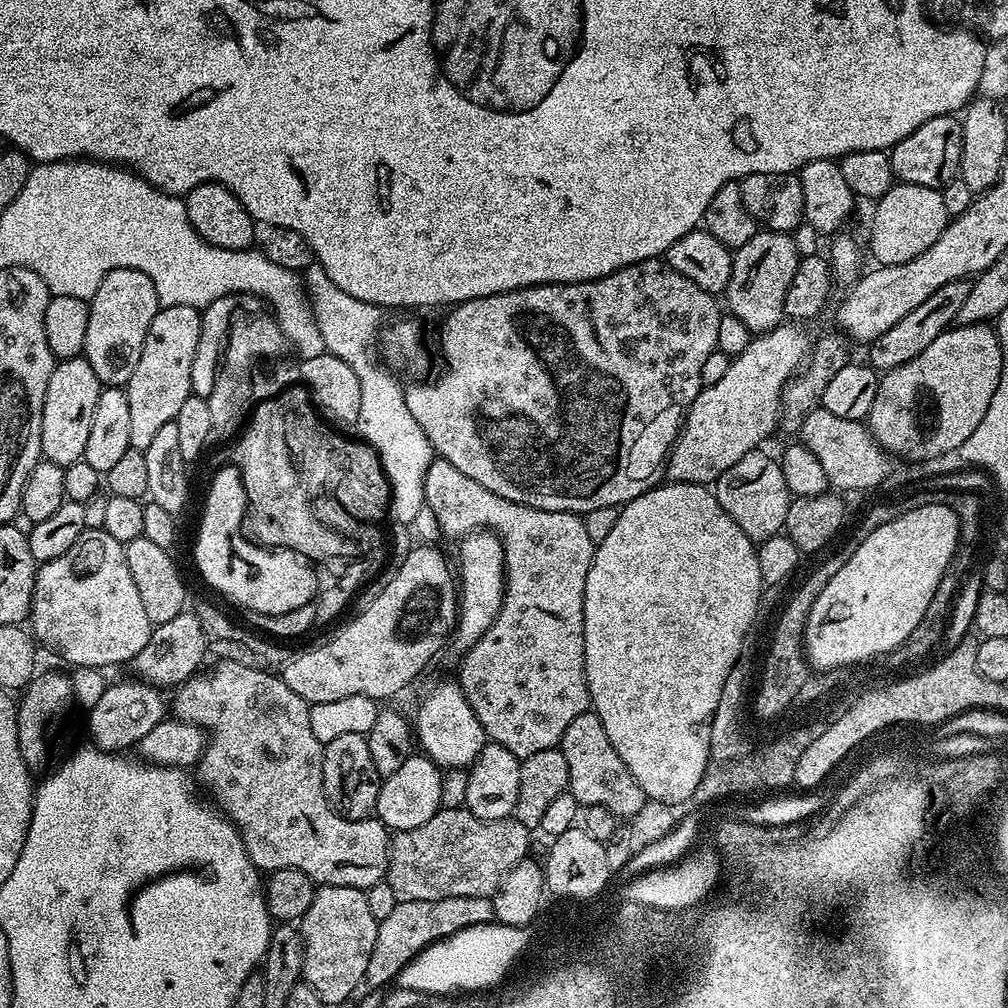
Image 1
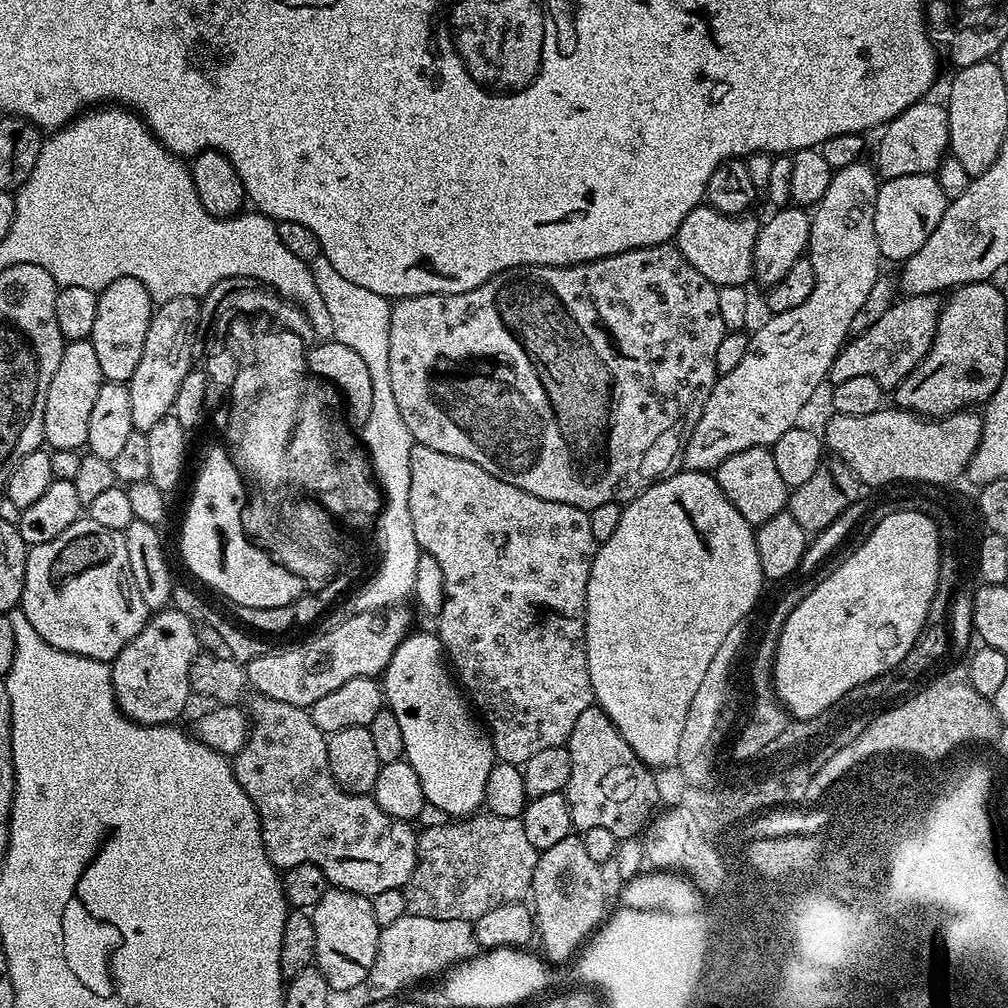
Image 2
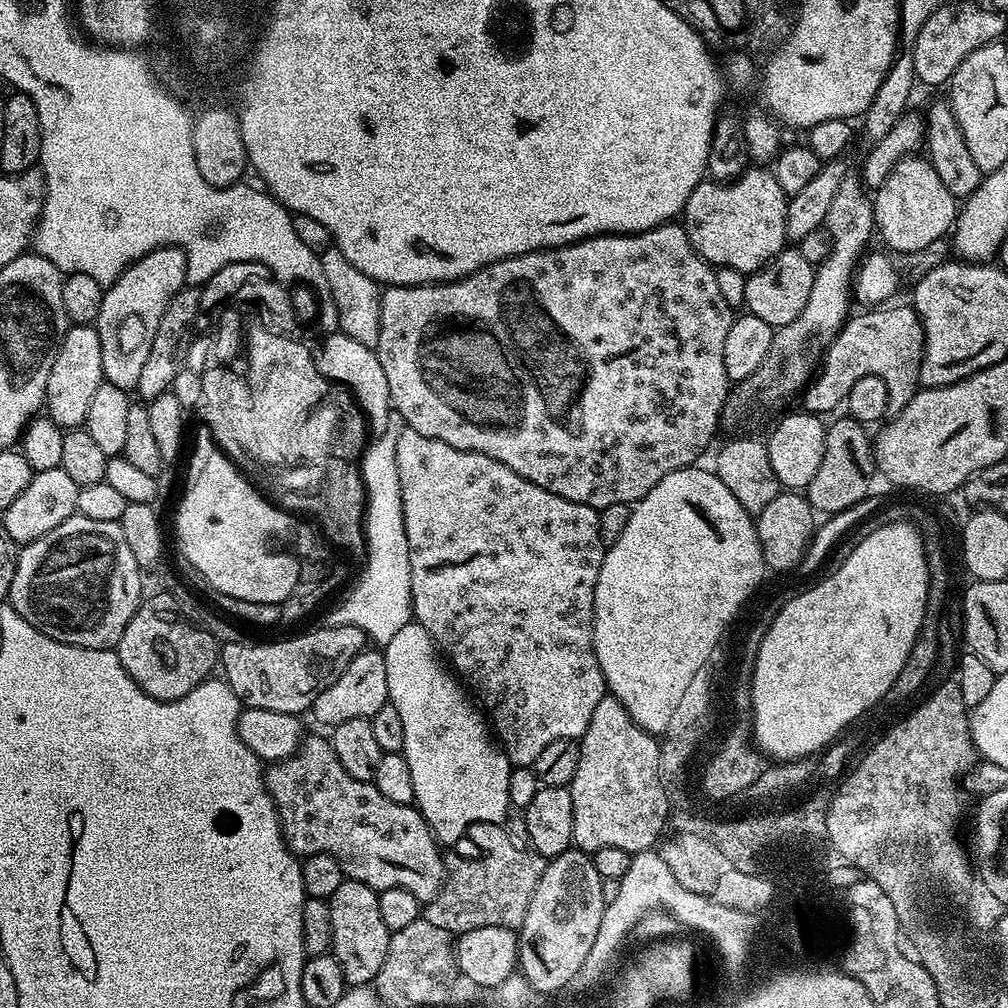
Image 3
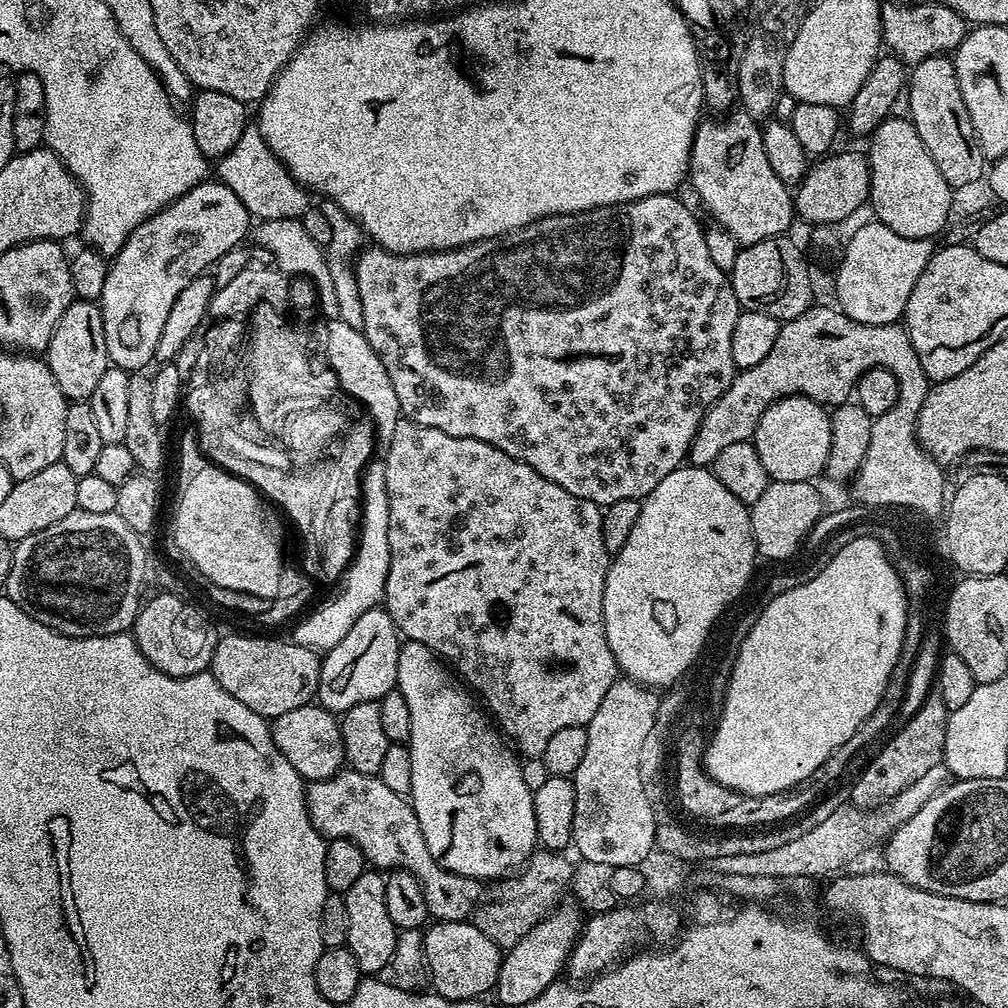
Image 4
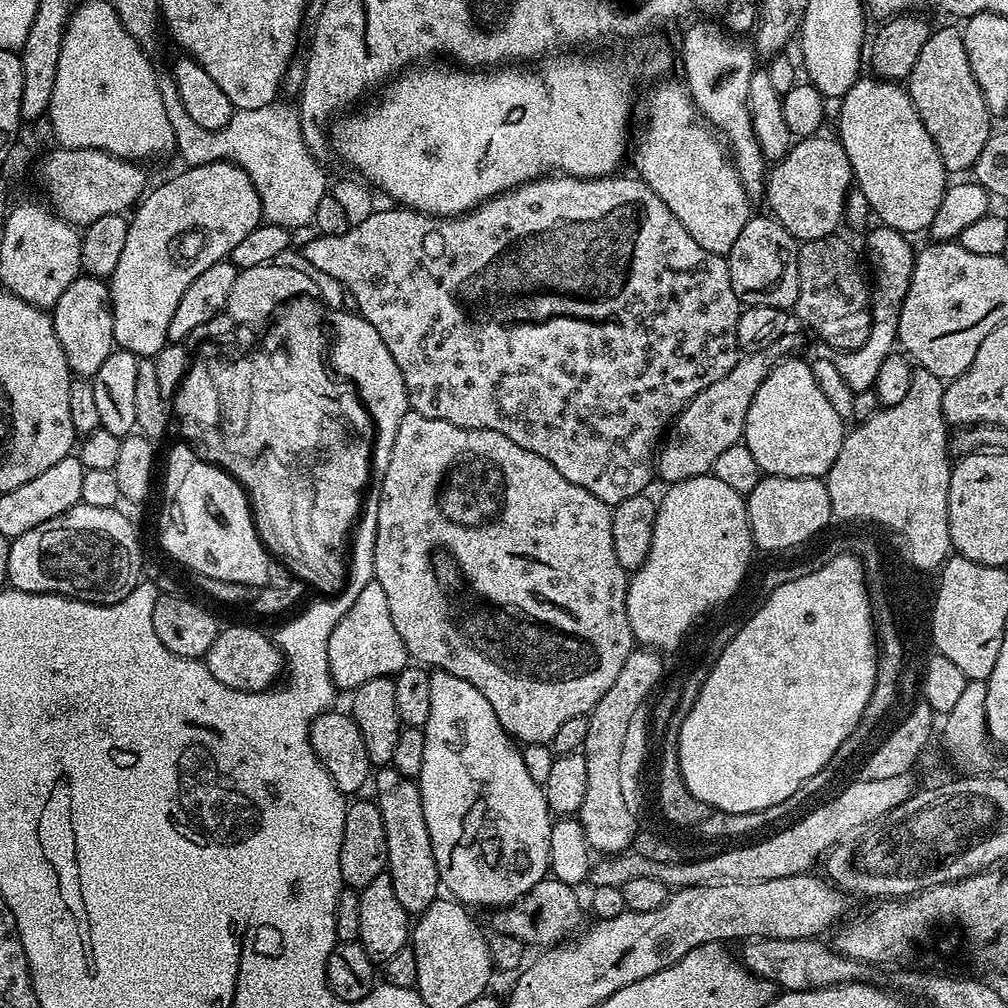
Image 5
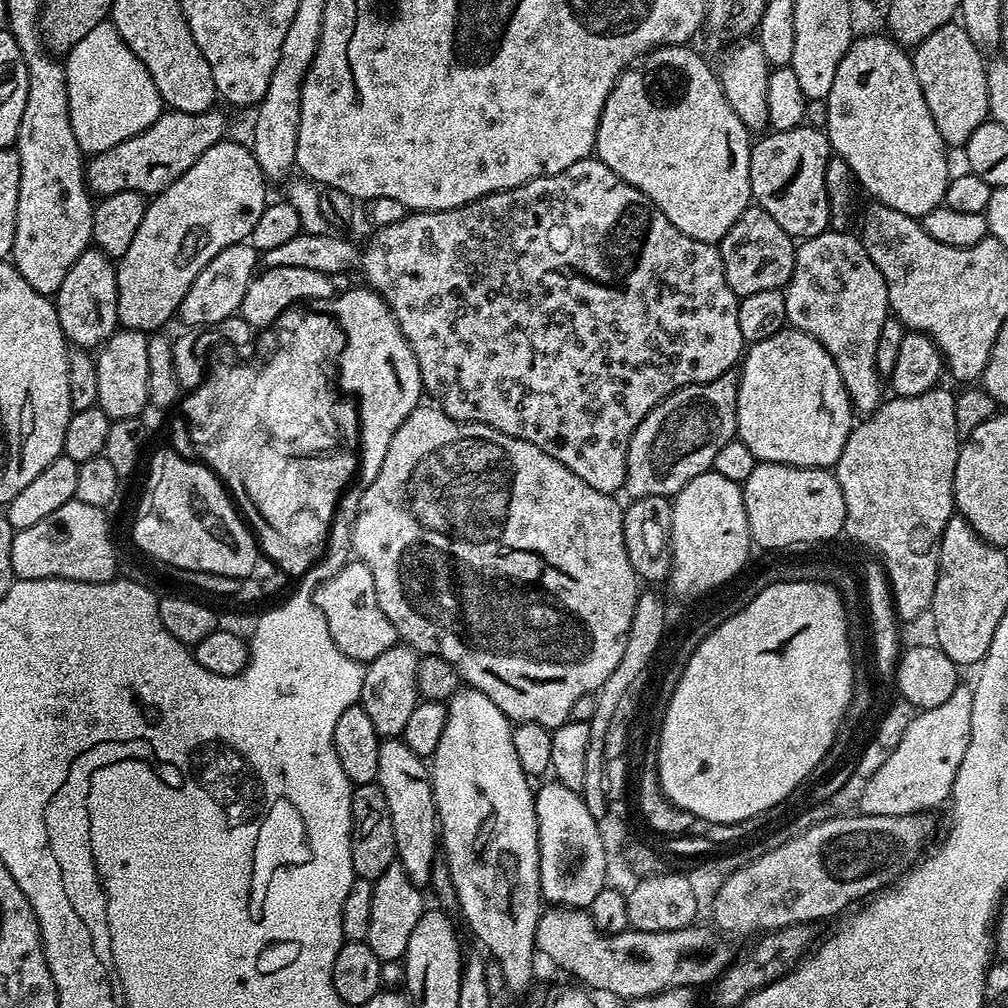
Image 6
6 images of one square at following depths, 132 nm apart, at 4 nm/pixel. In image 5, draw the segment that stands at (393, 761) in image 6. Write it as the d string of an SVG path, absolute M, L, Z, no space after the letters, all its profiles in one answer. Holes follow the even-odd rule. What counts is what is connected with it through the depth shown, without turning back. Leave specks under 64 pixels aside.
M384 766L375 773L376 793L374 799L380 807L382 826L386 826L386 854L388 855L387 874L394 882L394 894L409 914L425 912L441 895L442 885L438 874L438 862L434 862L434 846L430 842L430 830L426 830L426 814L422 814L422 798L419 783L413 777L403 776L398 769Z

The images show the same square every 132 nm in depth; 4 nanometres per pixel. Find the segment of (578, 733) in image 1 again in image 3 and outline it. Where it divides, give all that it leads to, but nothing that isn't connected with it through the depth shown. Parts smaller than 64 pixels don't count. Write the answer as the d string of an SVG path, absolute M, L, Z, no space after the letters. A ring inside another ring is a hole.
M605 694L602 702L598 702L594 714L590 717L590 726L586 726L586 734L578 743L578 770L574 770L574 778L570 785L574 802L574 834L573 845L579 851L594 853L602 850L602 846L618 846L618 850L630 853L647 852L648 849L648 737L652 733L642 730L630 718L626 706L617 696Z

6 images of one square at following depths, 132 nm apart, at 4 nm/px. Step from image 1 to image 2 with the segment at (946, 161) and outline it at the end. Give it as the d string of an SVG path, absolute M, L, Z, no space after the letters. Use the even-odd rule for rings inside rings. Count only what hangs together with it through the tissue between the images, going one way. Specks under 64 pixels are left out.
M925 98L917 104L911 104L889 124L883 125L880 134L880 145L876 148L874 167L884 180L902 178L906 174L935 173L950 152L948 109L943 103L935 104L932 98Z

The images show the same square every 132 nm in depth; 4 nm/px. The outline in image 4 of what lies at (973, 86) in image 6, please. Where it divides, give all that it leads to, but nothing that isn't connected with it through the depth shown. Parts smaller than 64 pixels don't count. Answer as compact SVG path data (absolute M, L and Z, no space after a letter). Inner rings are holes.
M951 55L931 56L922 62L918 62L912 69L906 85L906 100L908 96L908 112L914 130L918 130L918 138L922 138L922 146L926 146L926 150L930 150L930 158L934 158L934 166L938 166L938 170L942 174L942 178L946 178L946 182L953 189L963 185L968 185L969 182L975 182L986 176L986 161L982 154L982 146L978 146L978 138L974 134L974 122L970 122L970 113L966 110L966 102L962 102L962 90L958 86L958 74L956 73L956 62Z

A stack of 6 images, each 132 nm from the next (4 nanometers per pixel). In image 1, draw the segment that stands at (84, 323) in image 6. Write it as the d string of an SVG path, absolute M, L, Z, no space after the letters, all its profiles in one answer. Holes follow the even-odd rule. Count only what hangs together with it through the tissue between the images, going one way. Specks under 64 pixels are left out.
M83 355L59 361L50 374L50 386L46 386L46 398L42 406L42 434L40 455L64 469L83 460L86 442L90 438L90 422L94 422L94 406L102 385L98 374L94 374L90 362Z

